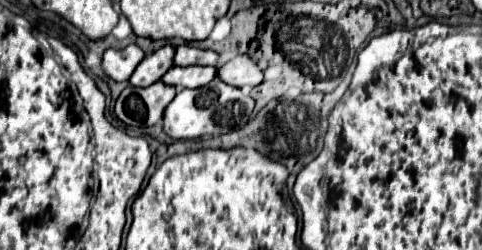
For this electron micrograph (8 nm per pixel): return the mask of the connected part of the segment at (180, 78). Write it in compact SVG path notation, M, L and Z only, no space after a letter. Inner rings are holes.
M175 66L175 70L169 70L163 76L163 82L181 90L207 86L207 82L213 82L215 78L217 78L215 66Z

